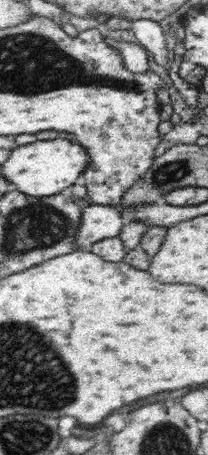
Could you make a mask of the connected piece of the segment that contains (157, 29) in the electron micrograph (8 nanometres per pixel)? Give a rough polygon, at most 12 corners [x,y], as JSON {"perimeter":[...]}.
{"perimeter":[[155,19],[132,22],[138,44],[155,55],[169,58],[163,25]]}

